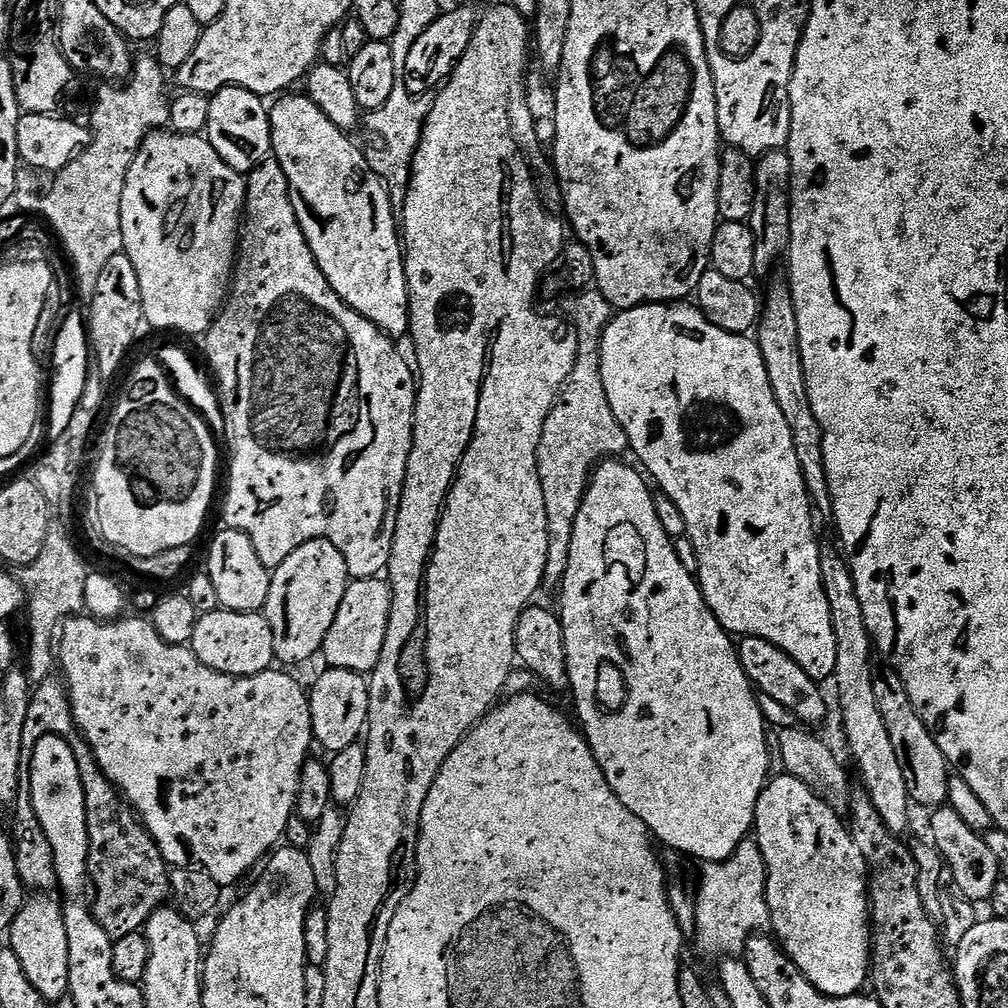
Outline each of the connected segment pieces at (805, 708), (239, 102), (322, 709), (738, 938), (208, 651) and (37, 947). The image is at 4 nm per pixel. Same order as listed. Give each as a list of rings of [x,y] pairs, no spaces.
[[[757,636],[743,637],[739,641],[738,651],[744,673],[763,695],[774,698],[774,702],[778,702],[795,719],[797,716],[800,719],[797,721],[803,722],[805,725],[816,726],[812,724],[823,722],[824,715],[828,712],[824,692],[820,689],[823,687],[817,681],[812,680],[810,674],[806,674],[806,670],[802,670],[802,666],[798,666],[798,662],[794,662],[794,658],[790,658],[790,654],[786,654],[770,641]]]
[[[223,88],[211,97],[210,122],[206,129],[206,139],[236,172],[250,173],[272,156],[269,111],[265,97],[245,88]]]
[[[325,667],[323,671],[316,685],[310,688],[308,698],[312,710],[312,735],[319,747],[321,744],[328,754],[335,754],[346,750],[365,735],[370,710],[368,680],[361,673],[345,668]]]
[[[745,838],[728,860],[705,863],[700,872],[700,888],[695,889],[696,931],[694,940],[715,958],[736,958],[747,949],[748,939],[769,927],[768,867],[755,839]]]
[[[258,612],[203,613],[194,626],[190,647],[203,664],[231,676],[253,676],[269,671],[276,660],[270,622]]]
[[[36,896],[27,901],[14,918],[10,929],[10,947],[18,954],[26,978],[34,985],[34,990],[49,1002],[55,1002],[69,995],[68,971],[70,970],[70,946],[66,940],[66,922],[61,901],[52,896]]]

